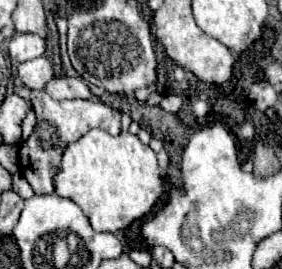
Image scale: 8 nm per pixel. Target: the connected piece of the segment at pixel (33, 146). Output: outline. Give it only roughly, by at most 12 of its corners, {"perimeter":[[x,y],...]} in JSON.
{"perimeter":[[32,90],[38,124],[20,146],[36,194],[52,194],[66,144],[92,128],[120,134],[100,100],[52,100]]}

